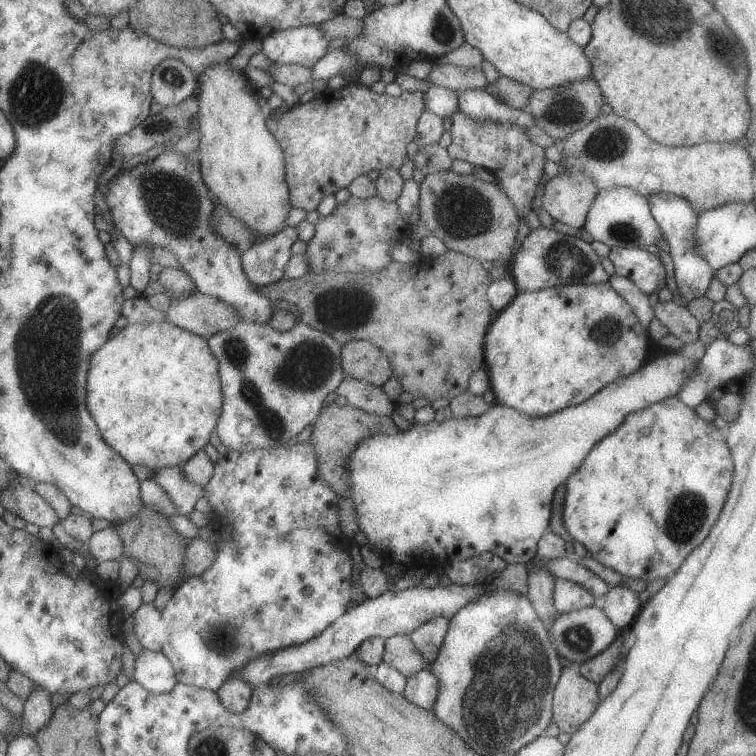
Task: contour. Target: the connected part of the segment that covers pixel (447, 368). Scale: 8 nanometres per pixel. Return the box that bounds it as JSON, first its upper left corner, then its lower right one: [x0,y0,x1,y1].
[258,251,492,402]

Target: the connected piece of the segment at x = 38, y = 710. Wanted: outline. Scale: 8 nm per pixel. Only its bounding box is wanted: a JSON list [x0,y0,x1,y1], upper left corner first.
[22,685,55,736]

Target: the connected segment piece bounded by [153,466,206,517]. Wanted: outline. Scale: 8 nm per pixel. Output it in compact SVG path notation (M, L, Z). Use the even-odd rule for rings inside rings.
M175 466L160 469L153 476L153 479L165 488L165 491L175 502L180 515L185 517L196 510L197 502L206 497L205 487L192 484L184 476L183 466Z

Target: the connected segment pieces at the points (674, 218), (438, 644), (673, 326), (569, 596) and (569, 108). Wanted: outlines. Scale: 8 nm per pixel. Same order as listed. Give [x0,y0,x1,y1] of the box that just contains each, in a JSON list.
[[647,193,713,305],[409,617,450,666],[652,298,699,344],[552,579,595,614],[523,76,602,143]]

